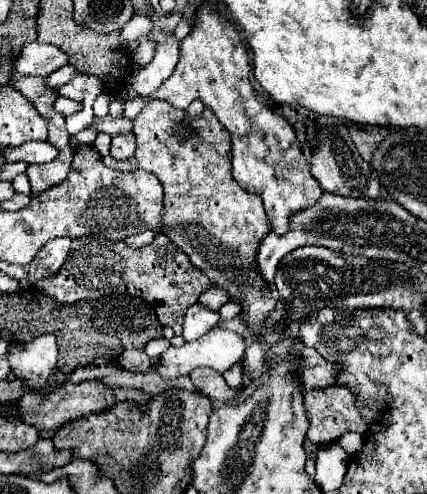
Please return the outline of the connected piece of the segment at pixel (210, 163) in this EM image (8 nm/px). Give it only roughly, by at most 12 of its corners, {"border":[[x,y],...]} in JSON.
{"border":[[149,102],[135,154],[165,194],[163,234],[241,304],[259,336],[277,306],[257,264],[271,222],[231,174],[231,134],[205,108]]}

